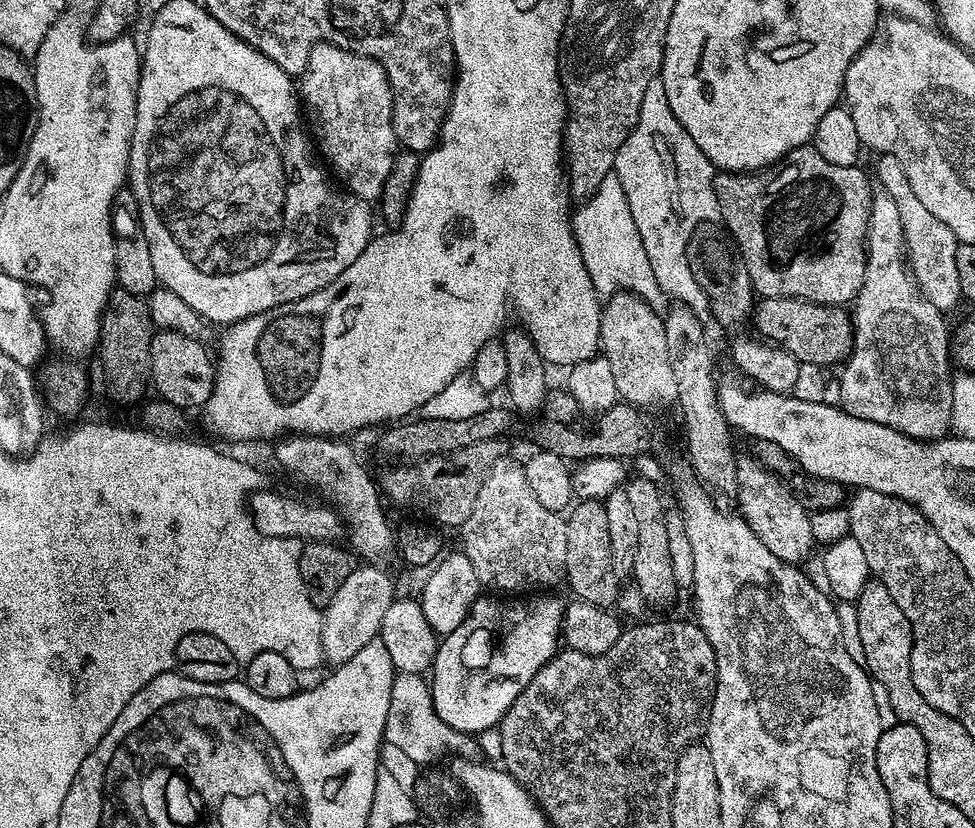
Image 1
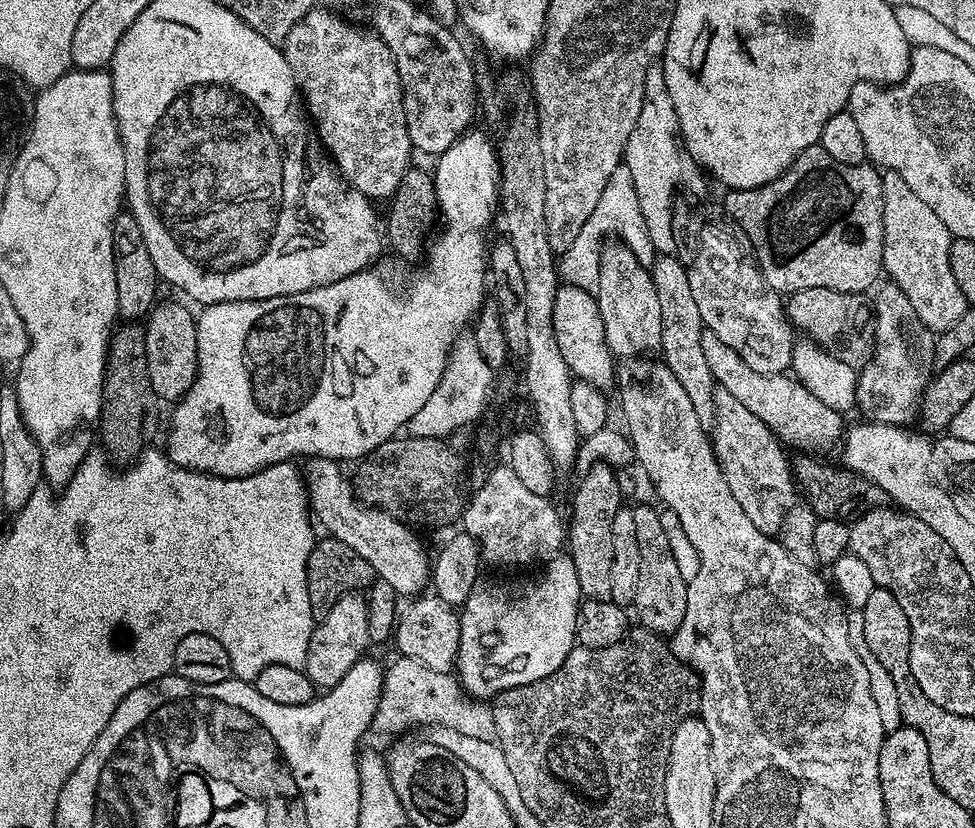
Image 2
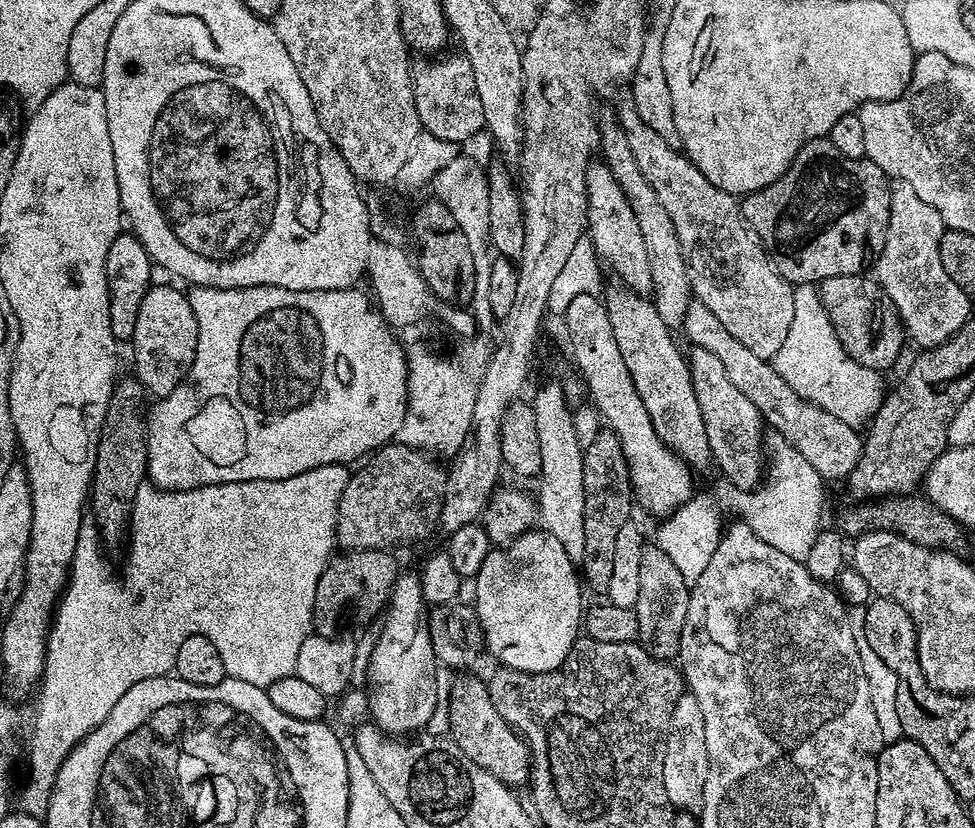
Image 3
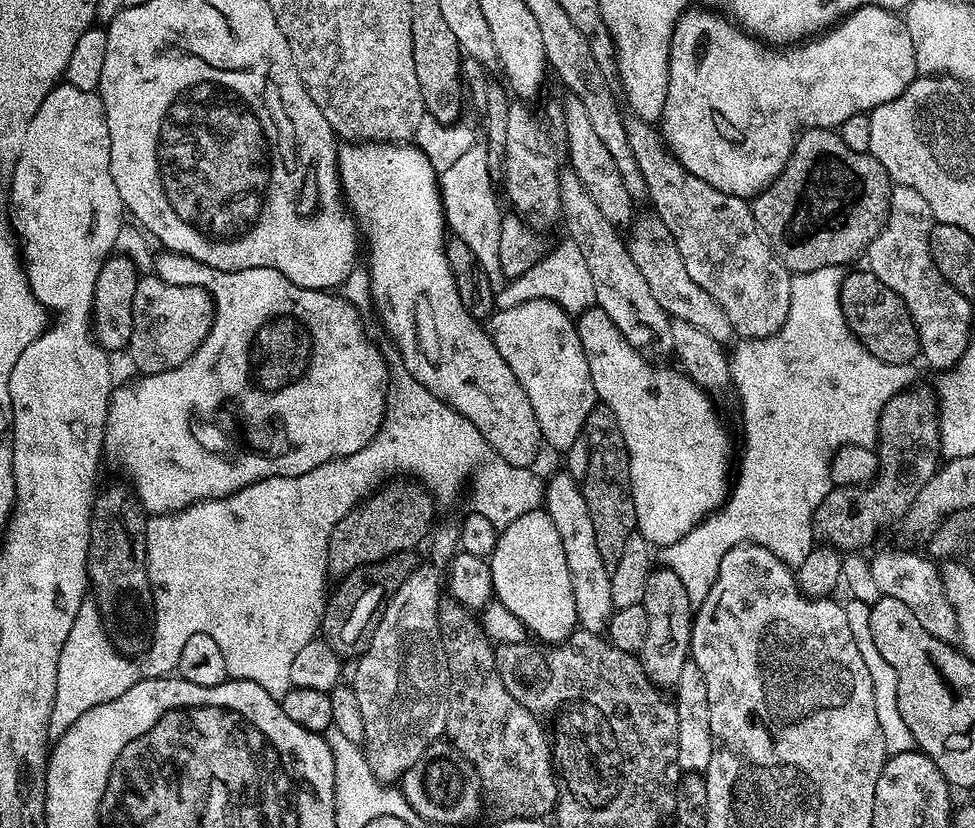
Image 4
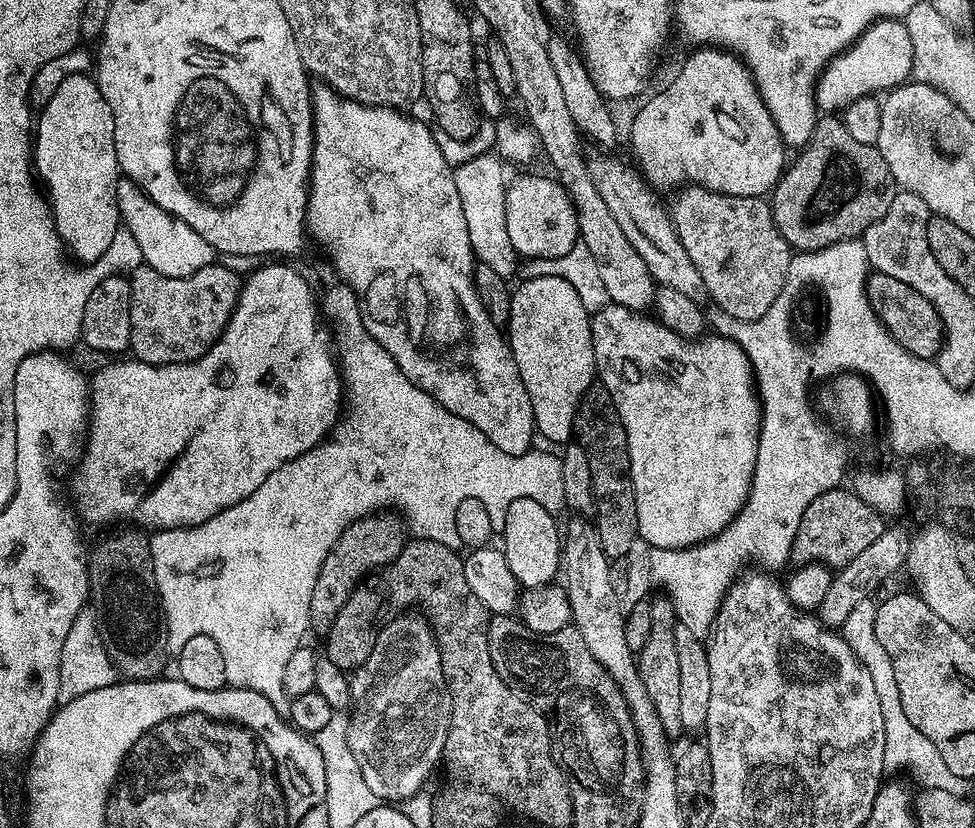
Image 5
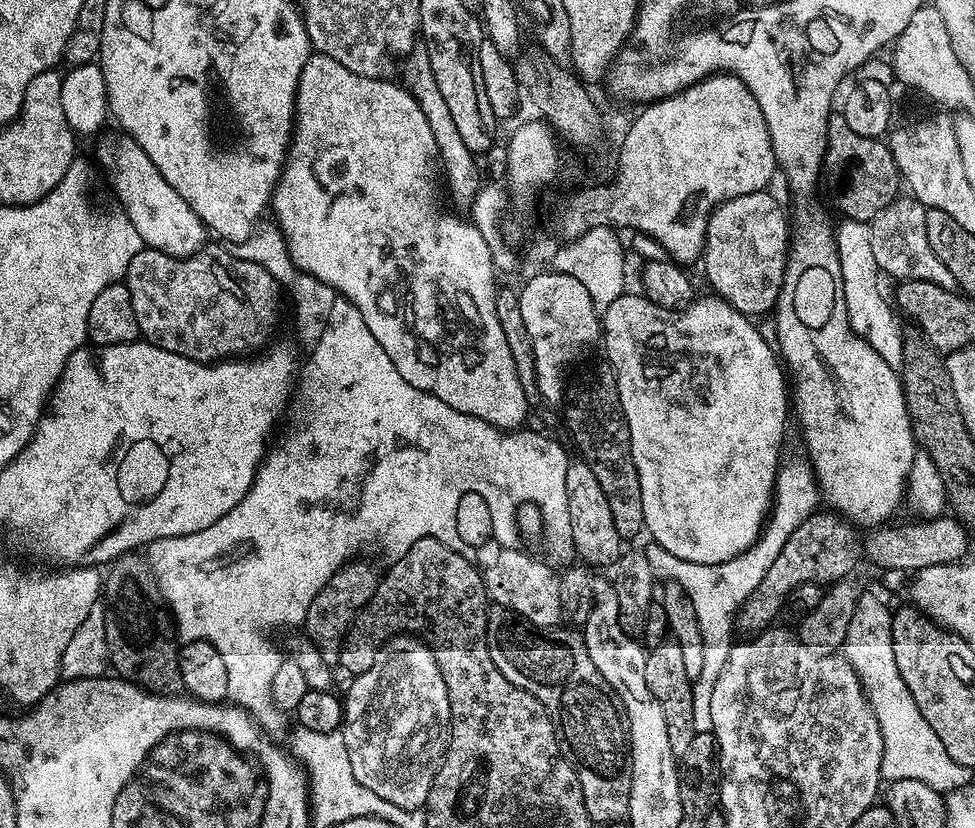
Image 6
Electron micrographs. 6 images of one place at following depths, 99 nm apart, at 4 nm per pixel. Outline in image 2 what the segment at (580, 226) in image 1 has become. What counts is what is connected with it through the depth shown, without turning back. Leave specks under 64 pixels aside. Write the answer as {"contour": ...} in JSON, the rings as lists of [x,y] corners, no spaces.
{"contour":[[[624,163],[614,168],[599,198],[598,205],[594,208],[594,213],[590,214],[590,218],[578,232],[574,245],[561,255],[558,262],[558,274],[561,281],[596,296],[600,288],[600,251],[604,247],[605,240],[612,237],[618,237],[623,243],[626,243],[639,262],[647,268],[651,267],[658,255],[652,235],[647,229],[646,218],[642,215],[641,199],[638,198],[637,187],[634,186],[634,177],[632,177],[630,168]]]}

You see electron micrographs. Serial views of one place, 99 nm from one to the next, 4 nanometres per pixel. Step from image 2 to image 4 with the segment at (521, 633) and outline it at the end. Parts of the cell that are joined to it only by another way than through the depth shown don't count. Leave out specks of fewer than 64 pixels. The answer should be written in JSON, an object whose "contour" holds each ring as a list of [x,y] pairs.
{"contour":[[[527,512],[522,514],[522,518],[514,518],[510,526],[499,529],[496,545],[488,560],[488,569],[492,575],[495,603],[505,608],[515,620],[520,621],[529,633],[533,632],[537,641],[555,646],[577,631],[574,590],[570,586],[570,566],[566,566],[566,554],[562,550],[562,542],[558,540],[558,529],[554,527],[554,522],[550,522],[548,512]]]}

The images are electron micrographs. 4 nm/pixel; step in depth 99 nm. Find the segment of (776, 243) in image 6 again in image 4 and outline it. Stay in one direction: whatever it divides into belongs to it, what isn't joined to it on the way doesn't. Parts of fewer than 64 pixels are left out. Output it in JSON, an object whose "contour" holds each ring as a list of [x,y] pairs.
{"contour":[[[628,114],[625,115],[624,125],[626,126],[626,138],[630,138],[630,150],[634,150],[634,159],[638,161],[638,166],[642,170],[642,178],[646,178],[648,200],[650,205],[652,204],[653,210],[656,211],[653,212],[655,219],[661,220],[666,226],[666,230],[670,230],[672,242],[678,246],[678,254],[682,254],[682,262],[686,262],[686,272],[690,274],[690,278],[694,278],[694,282],[698,282],[698,286],[702,286],[702,290],[706,290],[706,294],[710,294],[710,298],[714,298],[714,302],[718,302],[718,306],[722,306],[722,310],[726,310],[726,318],[730,318],[733,333],[737,337],[765,340],[767,336],[772,336],[786,322],[786,314],[790,310],[790,282],[793,273],[789,272],[785,264],[776,257],[775,250],[768,245],[768,241],[760,233],[760,227],[754,222],[751,203],[745,197],[733,196],[731,192],[718,190],[714,186],[702,182],[702,178],[690,174],[690,170],[686,170],[686,166],[682,166],[679,160],[668,151],[668,146],[664,143],[664,137],[660,135],[655,123]]]}

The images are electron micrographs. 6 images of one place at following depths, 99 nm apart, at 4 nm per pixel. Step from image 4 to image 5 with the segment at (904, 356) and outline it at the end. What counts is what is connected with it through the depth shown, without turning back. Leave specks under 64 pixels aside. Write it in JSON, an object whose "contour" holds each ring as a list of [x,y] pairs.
{"contour":[[[872,270],[868,273],[868,301],[882,326],[906,351],[923,360],[935,361],[942,343],[942,325],[934,306],[918,290],[910,290],[906,282],[898,282],[890,274]]]}

